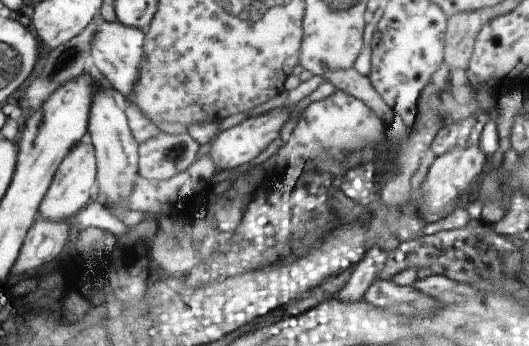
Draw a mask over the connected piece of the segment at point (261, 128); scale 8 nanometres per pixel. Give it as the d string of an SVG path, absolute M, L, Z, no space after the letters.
M277 107L257 117L248 116L240 124L219 132L213 140L210 152L208 153L213 159L217 170L232 169L241 164L251 162L260 152L263 152L275 140L279 138L279 131L283 124L287 122L292 114L292 109L287 107Z

